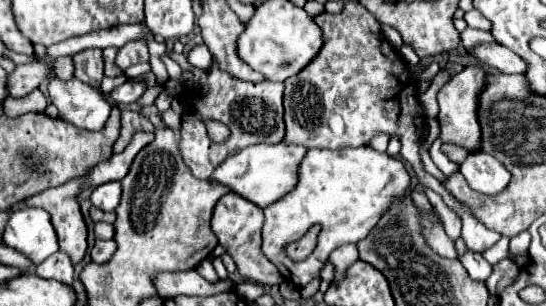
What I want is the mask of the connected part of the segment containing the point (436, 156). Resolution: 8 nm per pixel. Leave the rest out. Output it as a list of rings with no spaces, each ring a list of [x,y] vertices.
[[[438,137],[432,144],[429,153],[439,170],[443,172],[444,175],[450,176],[451,174],[459,171],[460,165],[453,163],[445,154],[442,153],[441,145],[442,140]]]

